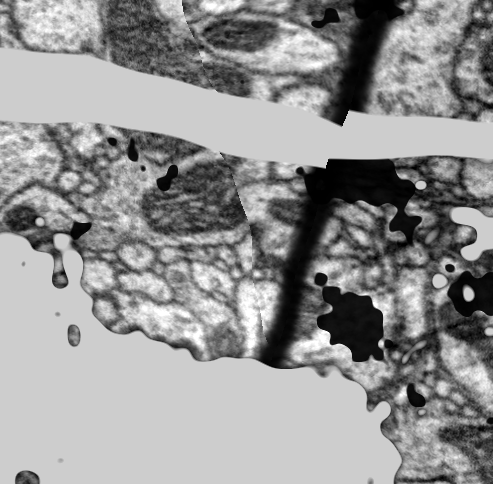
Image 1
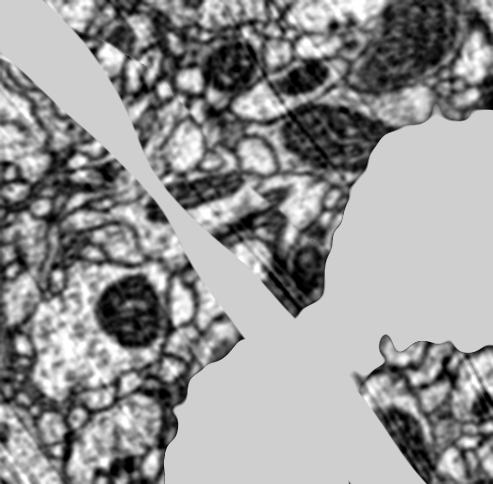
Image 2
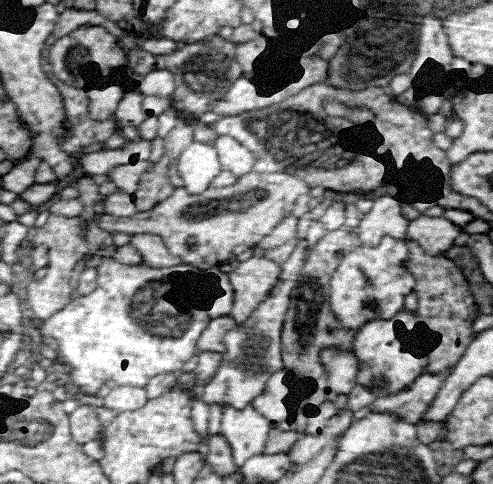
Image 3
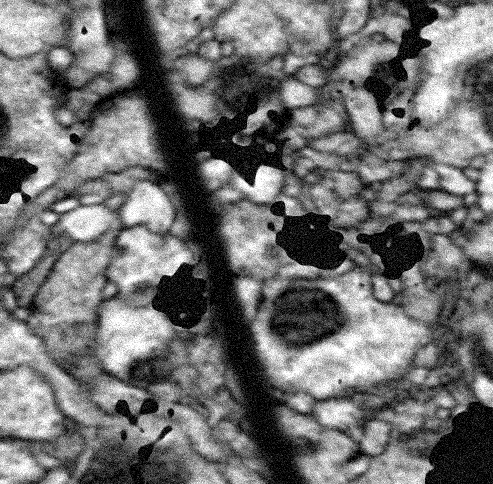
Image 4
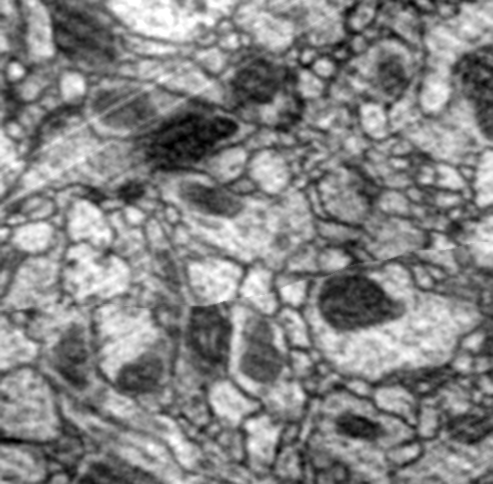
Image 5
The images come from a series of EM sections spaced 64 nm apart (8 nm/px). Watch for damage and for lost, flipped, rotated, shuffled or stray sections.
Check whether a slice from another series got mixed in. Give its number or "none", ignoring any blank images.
none

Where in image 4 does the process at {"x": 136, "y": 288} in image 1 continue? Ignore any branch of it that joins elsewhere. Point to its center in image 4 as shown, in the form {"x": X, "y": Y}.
{"x": 147, "y": 205}

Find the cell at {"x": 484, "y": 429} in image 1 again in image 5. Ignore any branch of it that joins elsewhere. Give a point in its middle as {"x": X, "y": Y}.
{"x": 473, "y": 442}

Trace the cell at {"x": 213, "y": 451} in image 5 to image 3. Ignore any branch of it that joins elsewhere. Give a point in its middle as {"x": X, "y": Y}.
{"x": 265, "y": 468}

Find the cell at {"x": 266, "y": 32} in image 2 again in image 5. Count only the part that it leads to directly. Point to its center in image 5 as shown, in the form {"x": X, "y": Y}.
{"x": 229, "y": 42}

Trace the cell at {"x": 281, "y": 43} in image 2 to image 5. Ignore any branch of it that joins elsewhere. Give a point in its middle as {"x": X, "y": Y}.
{"x": 212, "y": 60}

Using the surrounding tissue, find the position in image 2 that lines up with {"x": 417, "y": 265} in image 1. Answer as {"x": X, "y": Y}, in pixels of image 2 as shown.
{"x": 13, "y": 278}

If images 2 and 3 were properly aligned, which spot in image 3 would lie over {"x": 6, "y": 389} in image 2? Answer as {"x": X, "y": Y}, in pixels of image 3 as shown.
{"x": 38, "y": 388}

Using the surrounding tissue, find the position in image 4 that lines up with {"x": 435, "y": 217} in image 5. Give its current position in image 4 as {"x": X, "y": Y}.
{"x": 437, "y": 220}

